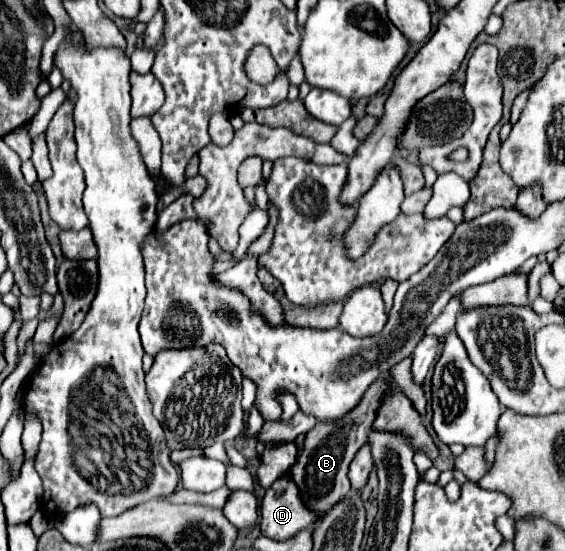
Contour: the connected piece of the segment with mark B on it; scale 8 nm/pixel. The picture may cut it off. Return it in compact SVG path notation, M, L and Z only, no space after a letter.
M379 377L371 383L371 389L363 395L363 401L343 417L343 421L337 421L337 425L317 425L307 431L305 437L305 449L301 457L297 459L293 467L293 481L301 489L301 497L309 509L315 511L329 511L341 497L345 497L351 489L349 483L349 465L355 457L355 453L361 449L363 443L367 443L367 429L371 429L375 421L375 409L379 409L379 401L383 401L383 393L387 393L387 379Z

